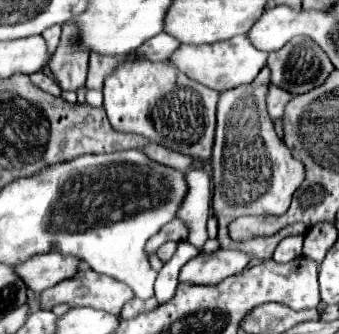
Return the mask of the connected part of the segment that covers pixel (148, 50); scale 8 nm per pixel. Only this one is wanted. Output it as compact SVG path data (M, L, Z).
M160 33L152 39L148 39L148 43L144 43L142 47L136 49L136 53L144 55L146 59L152 61L164 61L168 59L168 55L172 55L176 49L180 47L180 41L168 33Z

